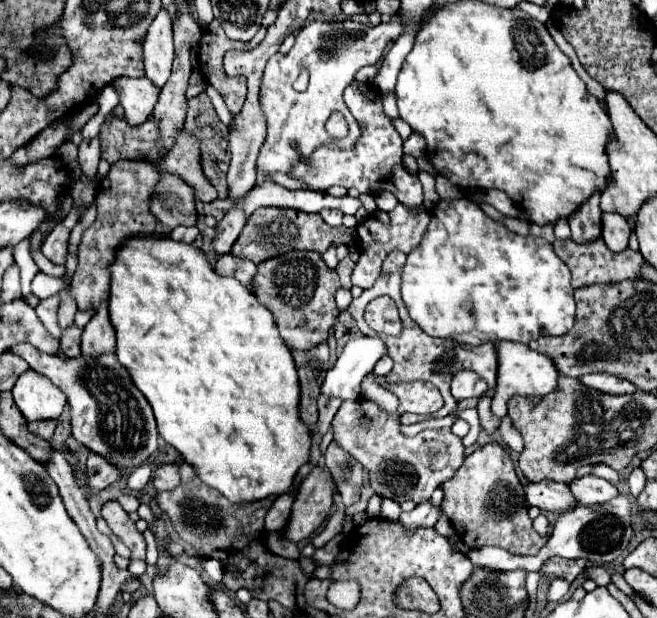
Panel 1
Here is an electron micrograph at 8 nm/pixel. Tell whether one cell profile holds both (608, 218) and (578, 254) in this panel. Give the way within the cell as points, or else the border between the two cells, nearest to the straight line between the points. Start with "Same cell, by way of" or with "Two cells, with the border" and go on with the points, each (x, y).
Two cells, with the border (602, 238), (602, 240), (605, 242), (605, 245), (608, 247), (608, 250), (613, 251), (613, 253), (619, 254), (621, 251), (626, 251), (629, 248)

